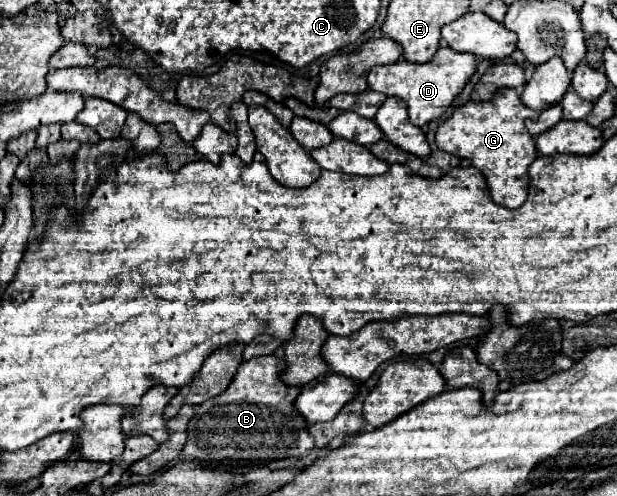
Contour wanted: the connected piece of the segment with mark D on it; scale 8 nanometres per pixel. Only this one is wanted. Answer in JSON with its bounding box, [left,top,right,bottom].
[367,45,477,127]

